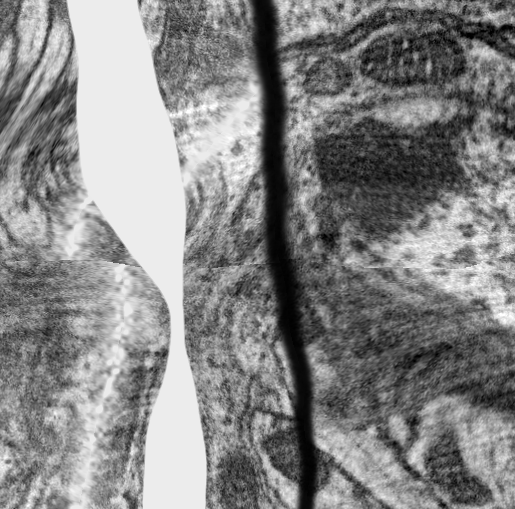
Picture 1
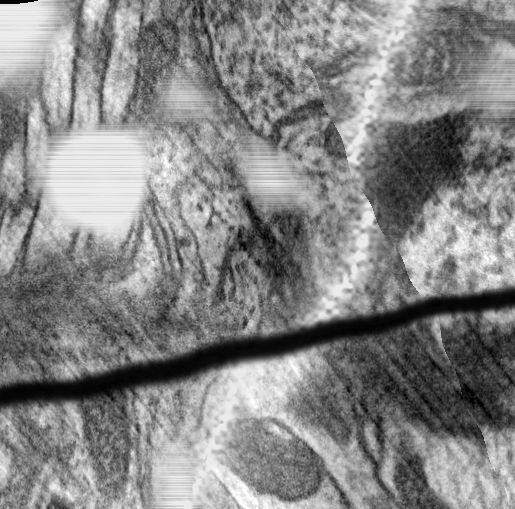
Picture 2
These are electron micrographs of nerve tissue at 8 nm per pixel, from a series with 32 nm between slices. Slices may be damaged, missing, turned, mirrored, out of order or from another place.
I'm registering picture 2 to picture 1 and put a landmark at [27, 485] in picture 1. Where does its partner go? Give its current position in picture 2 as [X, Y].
[30, 492]

